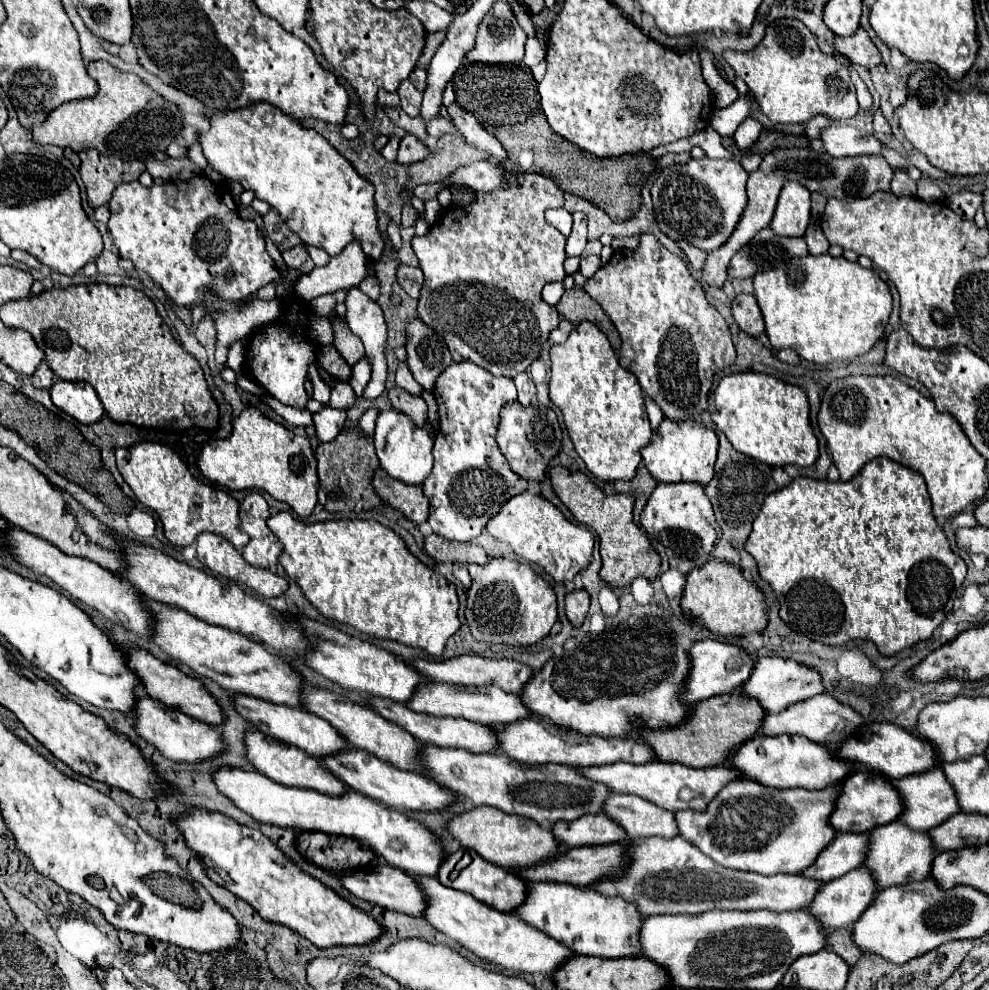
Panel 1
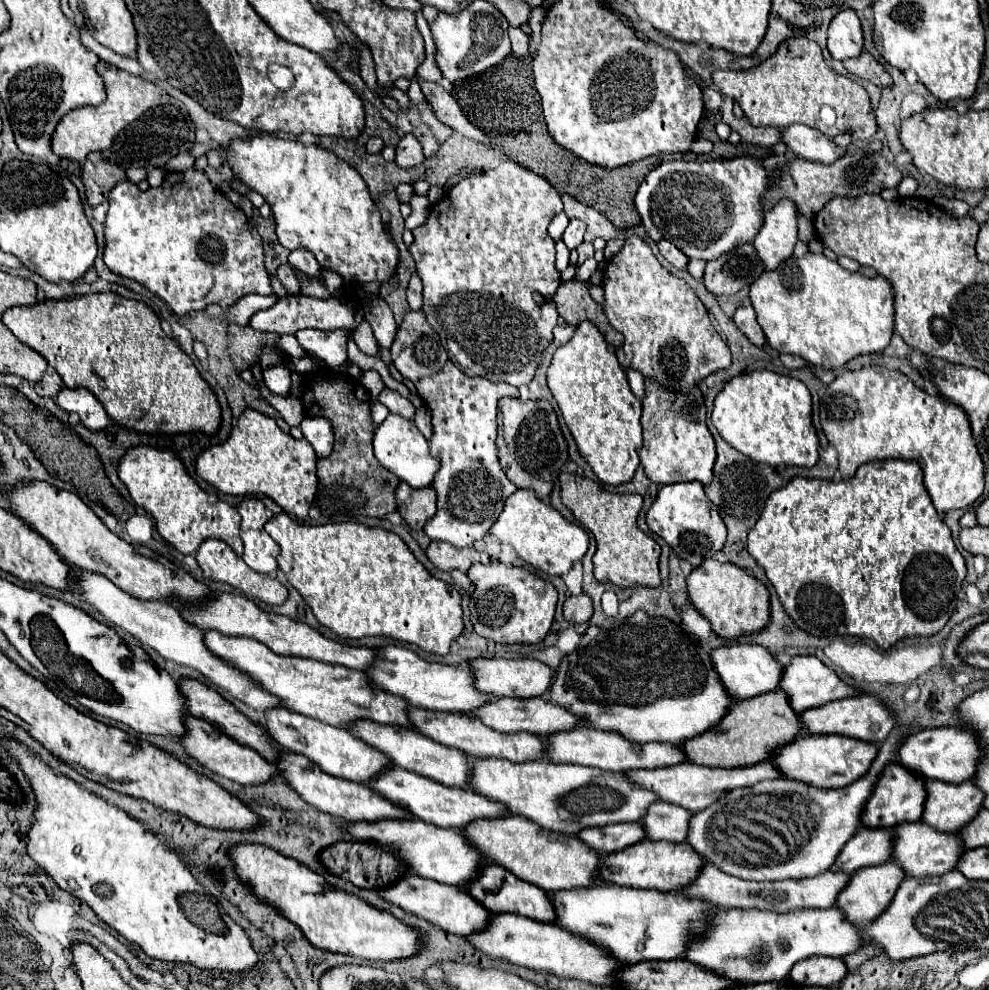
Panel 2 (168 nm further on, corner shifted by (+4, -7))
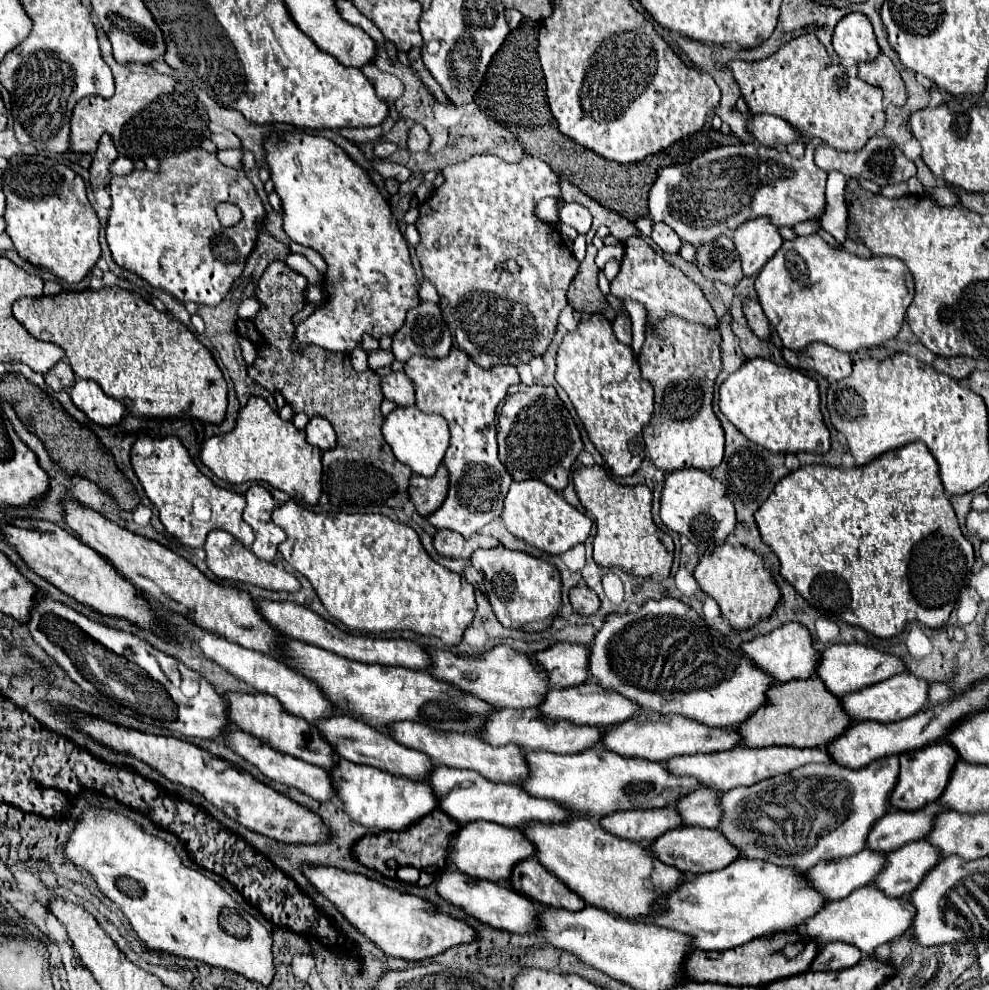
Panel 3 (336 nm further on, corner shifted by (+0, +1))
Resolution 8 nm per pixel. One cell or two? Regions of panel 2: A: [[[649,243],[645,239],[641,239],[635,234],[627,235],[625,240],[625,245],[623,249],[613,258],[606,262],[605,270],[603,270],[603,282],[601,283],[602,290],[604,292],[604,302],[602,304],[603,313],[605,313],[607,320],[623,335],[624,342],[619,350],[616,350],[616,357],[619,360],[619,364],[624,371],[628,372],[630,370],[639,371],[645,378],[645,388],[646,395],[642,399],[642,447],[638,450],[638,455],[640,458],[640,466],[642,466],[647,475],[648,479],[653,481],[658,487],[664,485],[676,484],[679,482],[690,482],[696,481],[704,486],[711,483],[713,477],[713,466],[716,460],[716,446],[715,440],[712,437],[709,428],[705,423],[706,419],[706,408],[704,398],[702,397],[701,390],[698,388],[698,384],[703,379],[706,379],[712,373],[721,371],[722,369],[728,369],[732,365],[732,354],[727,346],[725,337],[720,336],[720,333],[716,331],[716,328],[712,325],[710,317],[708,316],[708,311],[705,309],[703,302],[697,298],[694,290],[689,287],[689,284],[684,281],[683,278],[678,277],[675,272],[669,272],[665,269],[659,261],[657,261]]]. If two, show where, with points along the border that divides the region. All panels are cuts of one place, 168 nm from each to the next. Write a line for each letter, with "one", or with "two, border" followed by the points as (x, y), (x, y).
A: two, border (645, 379), (651, 379), (666, 389), (677, 393), (686, 393), (695, 385), (697, 386)

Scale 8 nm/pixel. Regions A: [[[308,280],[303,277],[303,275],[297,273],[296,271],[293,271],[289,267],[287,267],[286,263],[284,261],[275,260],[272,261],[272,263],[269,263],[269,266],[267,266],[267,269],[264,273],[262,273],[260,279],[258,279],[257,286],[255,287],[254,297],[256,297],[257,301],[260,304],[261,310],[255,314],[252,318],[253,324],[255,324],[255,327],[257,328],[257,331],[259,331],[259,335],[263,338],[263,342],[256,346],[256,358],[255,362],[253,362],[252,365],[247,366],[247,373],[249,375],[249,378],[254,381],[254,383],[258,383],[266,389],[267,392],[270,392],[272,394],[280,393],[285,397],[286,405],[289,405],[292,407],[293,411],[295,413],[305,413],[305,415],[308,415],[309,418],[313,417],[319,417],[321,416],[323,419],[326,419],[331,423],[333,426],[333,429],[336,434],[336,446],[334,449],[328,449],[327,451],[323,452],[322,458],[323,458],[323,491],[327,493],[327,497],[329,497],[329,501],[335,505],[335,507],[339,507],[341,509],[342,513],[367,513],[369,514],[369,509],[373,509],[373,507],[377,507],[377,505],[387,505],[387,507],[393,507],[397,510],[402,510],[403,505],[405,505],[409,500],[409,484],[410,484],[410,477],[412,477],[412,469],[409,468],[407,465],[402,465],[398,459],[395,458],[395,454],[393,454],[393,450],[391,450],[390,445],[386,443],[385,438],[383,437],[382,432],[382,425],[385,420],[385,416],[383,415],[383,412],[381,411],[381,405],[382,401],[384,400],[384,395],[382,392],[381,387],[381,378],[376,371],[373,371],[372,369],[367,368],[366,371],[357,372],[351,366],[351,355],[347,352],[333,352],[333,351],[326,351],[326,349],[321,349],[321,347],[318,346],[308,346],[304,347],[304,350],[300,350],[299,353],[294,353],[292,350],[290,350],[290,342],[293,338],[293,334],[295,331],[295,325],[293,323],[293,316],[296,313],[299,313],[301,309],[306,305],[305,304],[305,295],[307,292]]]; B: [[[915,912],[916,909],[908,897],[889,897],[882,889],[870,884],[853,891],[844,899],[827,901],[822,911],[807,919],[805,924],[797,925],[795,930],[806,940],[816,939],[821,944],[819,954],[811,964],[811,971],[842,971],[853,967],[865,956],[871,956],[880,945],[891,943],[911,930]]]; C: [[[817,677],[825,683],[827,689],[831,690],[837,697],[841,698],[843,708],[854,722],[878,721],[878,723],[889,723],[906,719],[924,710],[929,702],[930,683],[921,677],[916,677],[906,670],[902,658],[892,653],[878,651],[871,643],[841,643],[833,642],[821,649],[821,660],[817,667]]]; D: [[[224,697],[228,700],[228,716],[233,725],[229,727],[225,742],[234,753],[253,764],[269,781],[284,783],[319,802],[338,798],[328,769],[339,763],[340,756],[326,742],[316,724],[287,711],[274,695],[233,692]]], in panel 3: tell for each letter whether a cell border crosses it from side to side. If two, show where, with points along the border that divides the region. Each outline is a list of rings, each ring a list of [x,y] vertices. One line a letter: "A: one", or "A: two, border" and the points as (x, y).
A: one
B: two, border (821, 945), (835, 940), (848, 942), (856, 946), (865, 955)
C: two, border (906, 671), (893, 674), (880, 682), (849, 692), (841, 698)
D: two, border (232, 726), (258, 736), (277, 750), (323, 766), (327, 770)

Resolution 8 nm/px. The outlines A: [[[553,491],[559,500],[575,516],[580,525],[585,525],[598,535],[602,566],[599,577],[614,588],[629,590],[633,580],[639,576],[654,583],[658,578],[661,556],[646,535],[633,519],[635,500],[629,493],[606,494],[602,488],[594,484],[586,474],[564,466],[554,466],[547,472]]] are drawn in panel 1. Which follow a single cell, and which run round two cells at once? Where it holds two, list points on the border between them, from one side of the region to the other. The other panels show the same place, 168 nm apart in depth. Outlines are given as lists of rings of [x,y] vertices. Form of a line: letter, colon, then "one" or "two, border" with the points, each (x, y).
A: one

